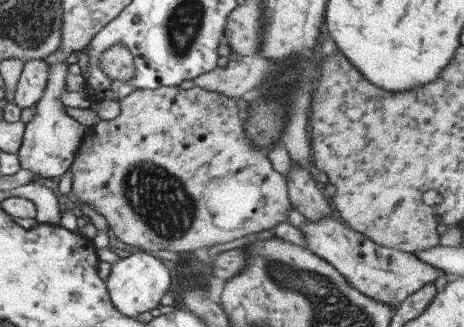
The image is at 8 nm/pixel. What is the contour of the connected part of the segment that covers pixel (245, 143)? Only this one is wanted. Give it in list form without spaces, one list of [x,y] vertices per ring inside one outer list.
[[[197,86],[186,90],[175,87],[159,87],[153,90],[133,89],[118,104],[120,112],[115,118],[97,121],[85,133],[83,142],[79,145],[79,150],[68,170],[71,187],[68,196],[72,201],[84,202],[87,207],[100,214],[119,242],[144,250],[146,253],[169,250],[169,252],[185,256],[190,253],[202,253],[213,244],[231,242],[235,238],[241,238],[247,234],[257,234],[262,230],[272,230],[279,222],[287,222],[286,216],[292,208],[292,204],[288,197],[286,180],[271,167],[265,151],[253,148],[254,145],[244,133],[236,99],[206,91]]]

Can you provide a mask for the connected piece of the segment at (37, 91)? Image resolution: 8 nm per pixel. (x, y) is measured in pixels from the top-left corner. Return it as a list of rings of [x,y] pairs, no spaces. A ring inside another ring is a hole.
[[[31,59],[22,63],[22,69],[15,87],[14,103],[20,109],[36,105],[42,97],[50,64],[43,59]]]

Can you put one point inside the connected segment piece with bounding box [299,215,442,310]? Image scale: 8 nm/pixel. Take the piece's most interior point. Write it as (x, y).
(387, 275)

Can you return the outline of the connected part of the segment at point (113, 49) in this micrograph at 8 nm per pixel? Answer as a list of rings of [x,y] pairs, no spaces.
[[[113,43],[102,50],[97,62],[101,72],[111,80],[126,83],[133,78],[135,65],[132,54],[124,44]]]

